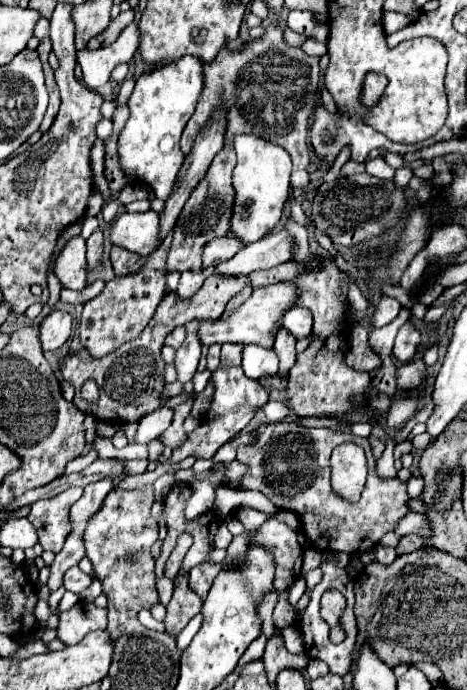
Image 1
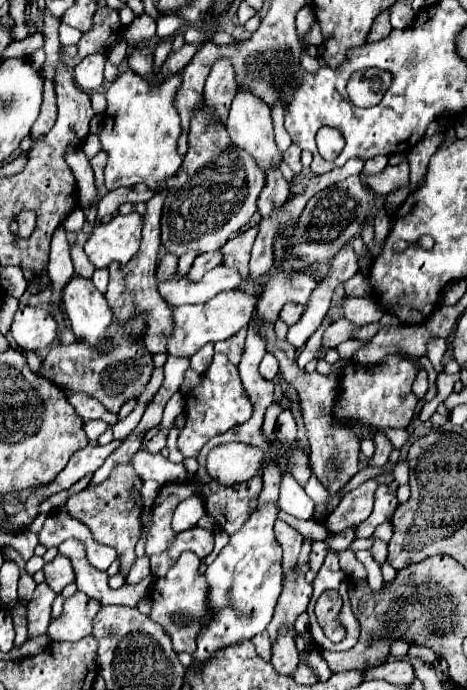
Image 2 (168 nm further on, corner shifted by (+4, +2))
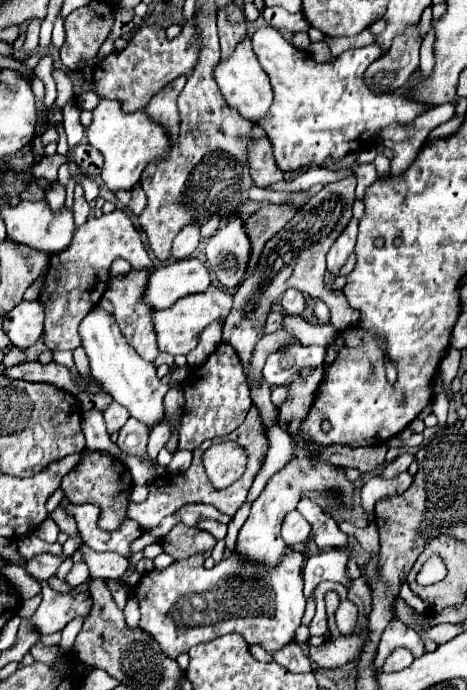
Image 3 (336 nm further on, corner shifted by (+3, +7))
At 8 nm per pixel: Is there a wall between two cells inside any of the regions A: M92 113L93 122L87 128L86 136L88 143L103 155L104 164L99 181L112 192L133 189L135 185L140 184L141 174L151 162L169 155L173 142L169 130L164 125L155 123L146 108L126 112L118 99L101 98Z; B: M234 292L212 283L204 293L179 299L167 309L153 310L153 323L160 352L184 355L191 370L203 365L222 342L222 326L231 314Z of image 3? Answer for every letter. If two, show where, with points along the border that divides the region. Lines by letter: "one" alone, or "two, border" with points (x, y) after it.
A: one
B: two, border (223, 322), (220, 320), (211, 322), (199, 334), (197, 343), (186, 356)

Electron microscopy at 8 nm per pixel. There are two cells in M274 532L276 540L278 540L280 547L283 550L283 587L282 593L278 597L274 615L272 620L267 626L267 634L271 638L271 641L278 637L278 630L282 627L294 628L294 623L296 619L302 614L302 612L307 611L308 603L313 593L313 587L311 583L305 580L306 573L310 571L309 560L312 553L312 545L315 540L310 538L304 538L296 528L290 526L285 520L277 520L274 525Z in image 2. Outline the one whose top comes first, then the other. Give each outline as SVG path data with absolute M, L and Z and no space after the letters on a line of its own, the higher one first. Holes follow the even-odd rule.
M281 519L275 522L274 532L276 540L278 540L283 550L283 560L281 562L283 573L289 573L294 569L296 561L298 561L304 536L296 528Z
M304 538L294 569L289 573L283 573L282 593L278 597L272 620L267 626L267 634L271 641L278 637L280 628L290 627L293 629L296 619L302 612L307 611L313 587L305 580L305 576L310 571L309 560L314 541Z

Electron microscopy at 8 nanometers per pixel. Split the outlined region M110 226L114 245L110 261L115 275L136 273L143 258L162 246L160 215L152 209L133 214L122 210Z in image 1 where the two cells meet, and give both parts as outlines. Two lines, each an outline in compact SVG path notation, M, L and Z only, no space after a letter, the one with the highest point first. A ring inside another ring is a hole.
M152 209L133 214L122 210L110 226L113 245L143 258L162 246L160 215Z
M113 246L110 251L110 261L115 275L127 275L136 273L143 265L143 257L127 251L125 248Z

